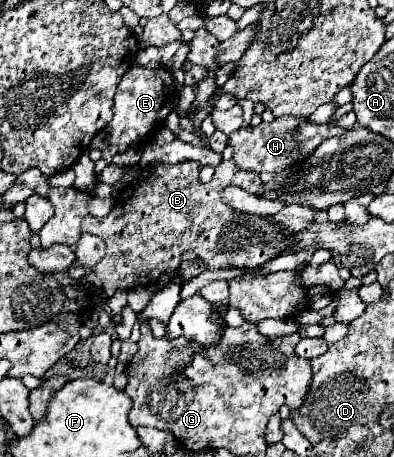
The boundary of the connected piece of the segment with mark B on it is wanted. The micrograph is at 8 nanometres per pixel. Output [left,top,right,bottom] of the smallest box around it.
[82,159,294,297]

